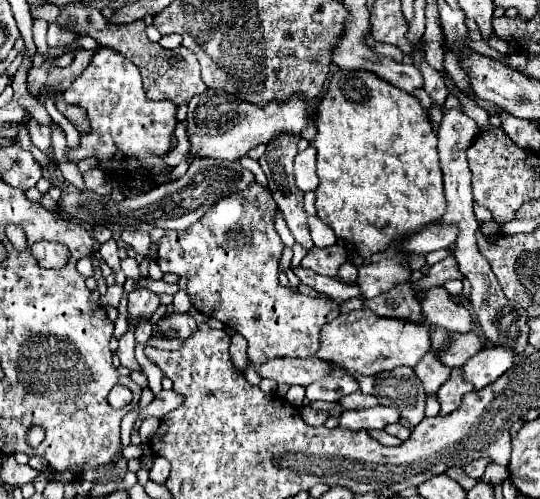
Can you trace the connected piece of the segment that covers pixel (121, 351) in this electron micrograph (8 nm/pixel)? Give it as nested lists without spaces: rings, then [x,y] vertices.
[[[128,330],[124,336],[122,336],[122,340],[118,342],[118,358],[120,358],[120,362],[128,368],[128,370],[140,370],[140,364],[136,362],[136,356],[134,356],[134,332],[132,330]]]

